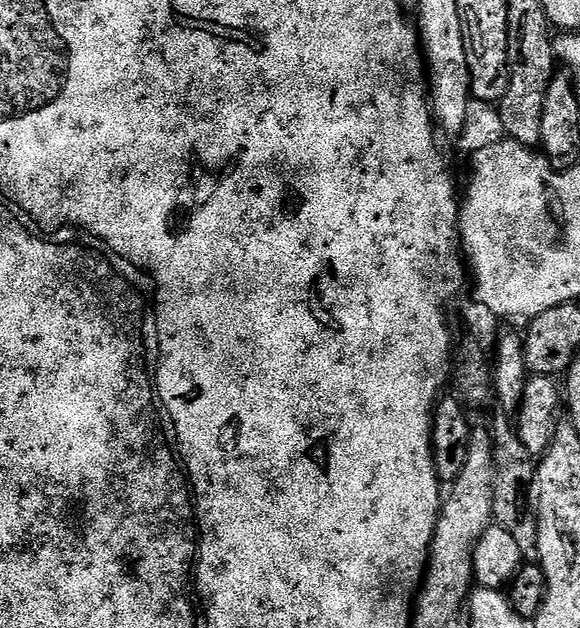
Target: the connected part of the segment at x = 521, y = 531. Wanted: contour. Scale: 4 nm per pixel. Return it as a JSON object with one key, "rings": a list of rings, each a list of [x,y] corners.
{"rings":[[[504,420],[491,421],[492,434],[492,465],[494,466],[494,482],[492,483],[492,519],[518,541],[518,550],[526,558],[535,557],[538,550],[538,530],[536,517],[530,511],[526,499],[526,485],[536,472],[534,457],[522,446],[520,436],[514,431],[513,425]]]}

